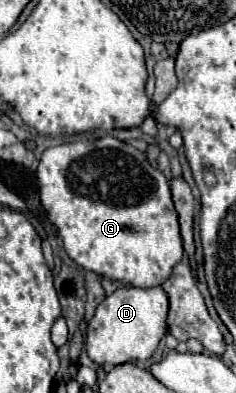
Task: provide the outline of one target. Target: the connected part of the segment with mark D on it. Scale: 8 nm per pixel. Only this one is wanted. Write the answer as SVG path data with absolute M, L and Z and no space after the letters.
M120 287L96 307L86 331L88 357L104 367L120 365L122 361L146 361L156 351L160 339L166 335L168 295L162 287Z

